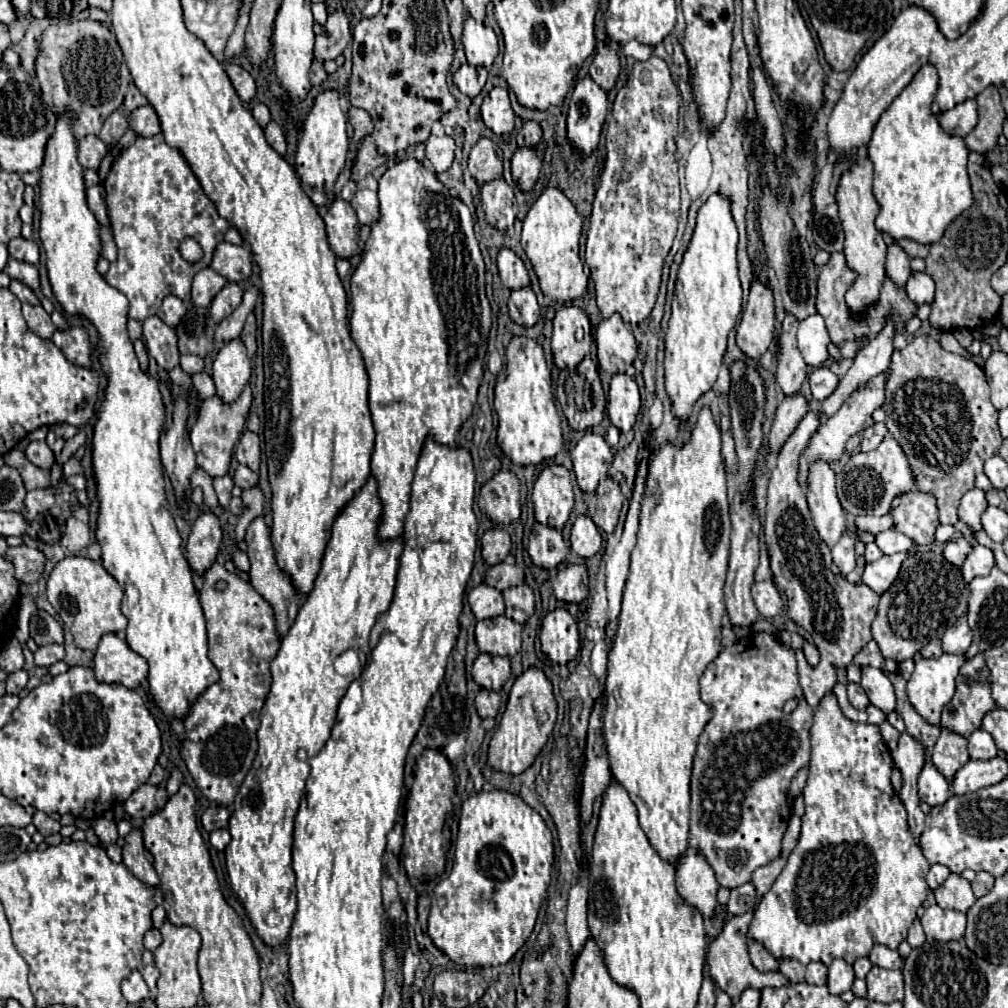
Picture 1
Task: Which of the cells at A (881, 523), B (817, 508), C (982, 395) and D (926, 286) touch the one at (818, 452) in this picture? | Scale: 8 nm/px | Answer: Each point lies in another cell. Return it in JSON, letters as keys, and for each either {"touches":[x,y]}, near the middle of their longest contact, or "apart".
{"A":"apart","B":{"touches":[811,464]},"C":{"touches":[885,388]},"D":"apart"}

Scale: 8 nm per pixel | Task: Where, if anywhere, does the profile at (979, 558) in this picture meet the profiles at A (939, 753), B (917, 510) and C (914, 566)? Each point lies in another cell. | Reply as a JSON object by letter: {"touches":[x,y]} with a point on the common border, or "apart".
{"A":"apart","B":"apart","C":{"touches":[962,575]}}

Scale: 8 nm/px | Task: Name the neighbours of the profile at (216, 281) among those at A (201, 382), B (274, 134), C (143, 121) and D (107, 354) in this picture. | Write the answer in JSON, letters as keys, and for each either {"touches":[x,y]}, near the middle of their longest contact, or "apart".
{"A":"apart","B":"apart","C":"apart","D":"apart"}

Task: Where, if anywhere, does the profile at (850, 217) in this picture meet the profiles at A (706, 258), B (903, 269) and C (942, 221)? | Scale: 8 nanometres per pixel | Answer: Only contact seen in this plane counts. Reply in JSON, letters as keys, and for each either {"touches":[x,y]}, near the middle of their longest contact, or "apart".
{"A":"apart","B":{"touches":[885,260]},"C":{"touches":[874,196]}}

